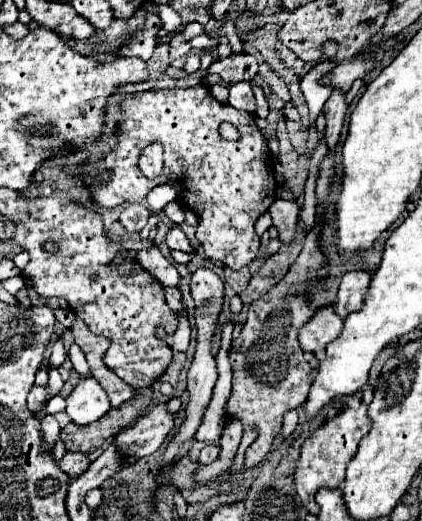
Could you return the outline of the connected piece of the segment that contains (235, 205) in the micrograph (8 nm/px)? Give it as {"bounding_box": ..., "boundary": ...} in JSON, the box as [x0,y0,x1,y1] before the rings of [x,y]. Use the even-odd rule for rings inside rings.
{"bounding_box":[74,86,276,270],"boundary":[[[202,86],[124,94],[118,106],[122,112],[122,120],[116,128],[118,144],[106,156],[88,154],[84,164],[74,166],[76,178],[90,192],[92,206],[116,208],[124,202],[142,202],[144,194],[162,180],[176,188],[178,204],[198,216],[196,240],[202,244],[208,258],[220,260],[232,270],[250,264],[260,248],[254,222],[276,200],[268,138],[256,126],[256,116],[218,102]],[[222,122],[234,124],[240,132],[240,140],[222,140],[218,134]],[[154,142],[164,148],[164,168],[160,178],[148,180],[138,168],[138,158],[142,150]]]}

